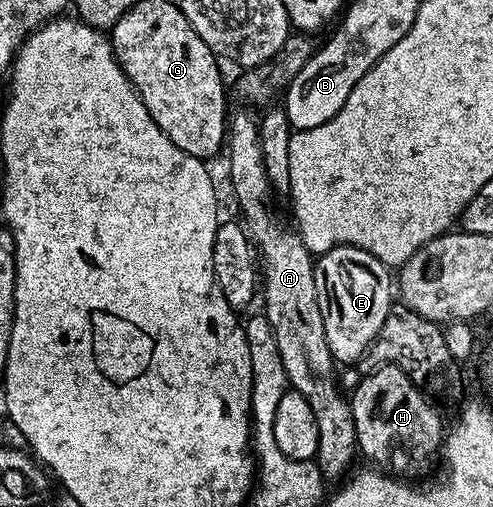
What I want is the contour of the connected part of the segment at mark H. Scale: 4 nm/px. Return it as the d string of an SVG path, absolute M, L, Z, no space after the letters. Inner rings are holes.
M385 364L377 368L372 374L362 375L358 379L355 391L349 394L351 411L353 412L353 424L355 425L355 445L358 453L368 458L372 467L384 472L390 472L395 476L402 476L404 479L411 480L416 476L423 476L427 469L434 464L435 458L440 457L441 447L445 437L445 425L443 418L435 411L435 406L430 397L424 394L418 386L409 380L401 368Z

